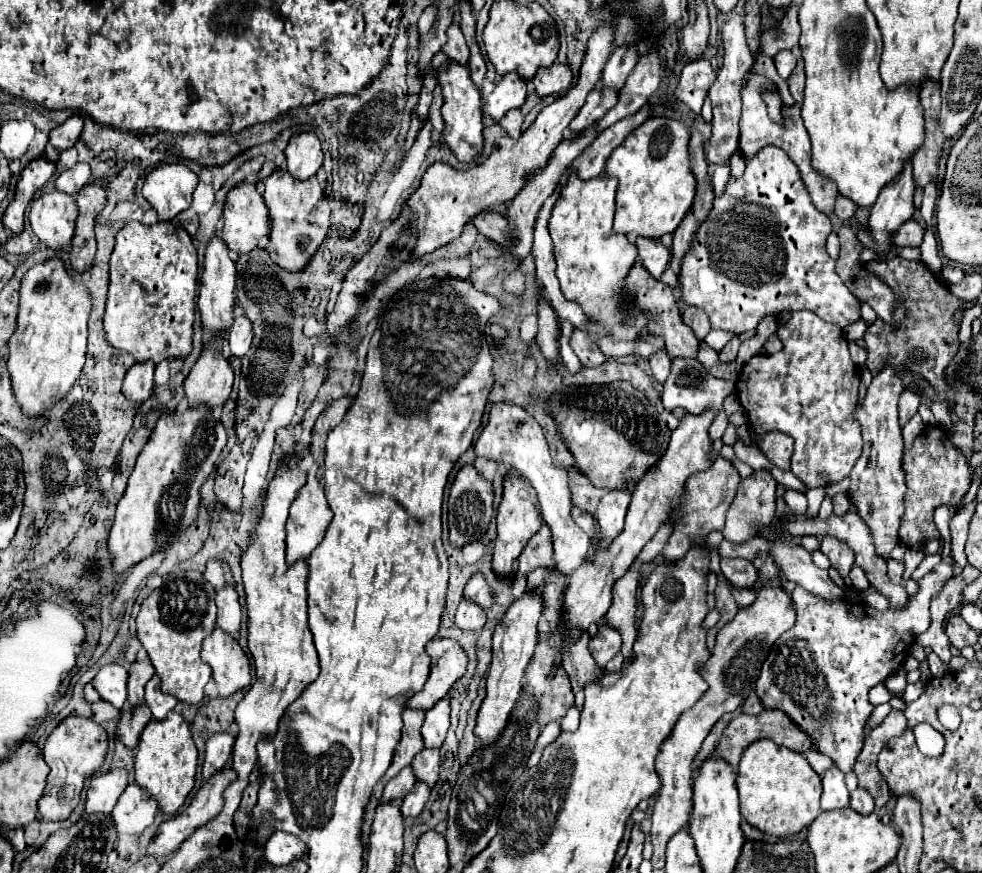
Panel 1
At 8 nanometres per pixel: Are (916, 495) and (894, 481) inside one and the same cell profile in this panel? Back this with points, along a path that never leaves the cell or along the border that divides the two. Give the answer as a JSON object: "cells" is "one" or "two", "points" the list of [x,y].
{"cells":"two","points":[[899,540],[900,521],[905,509],[904,495],[907,491],[903,470],[903,452],[906,447]]}

